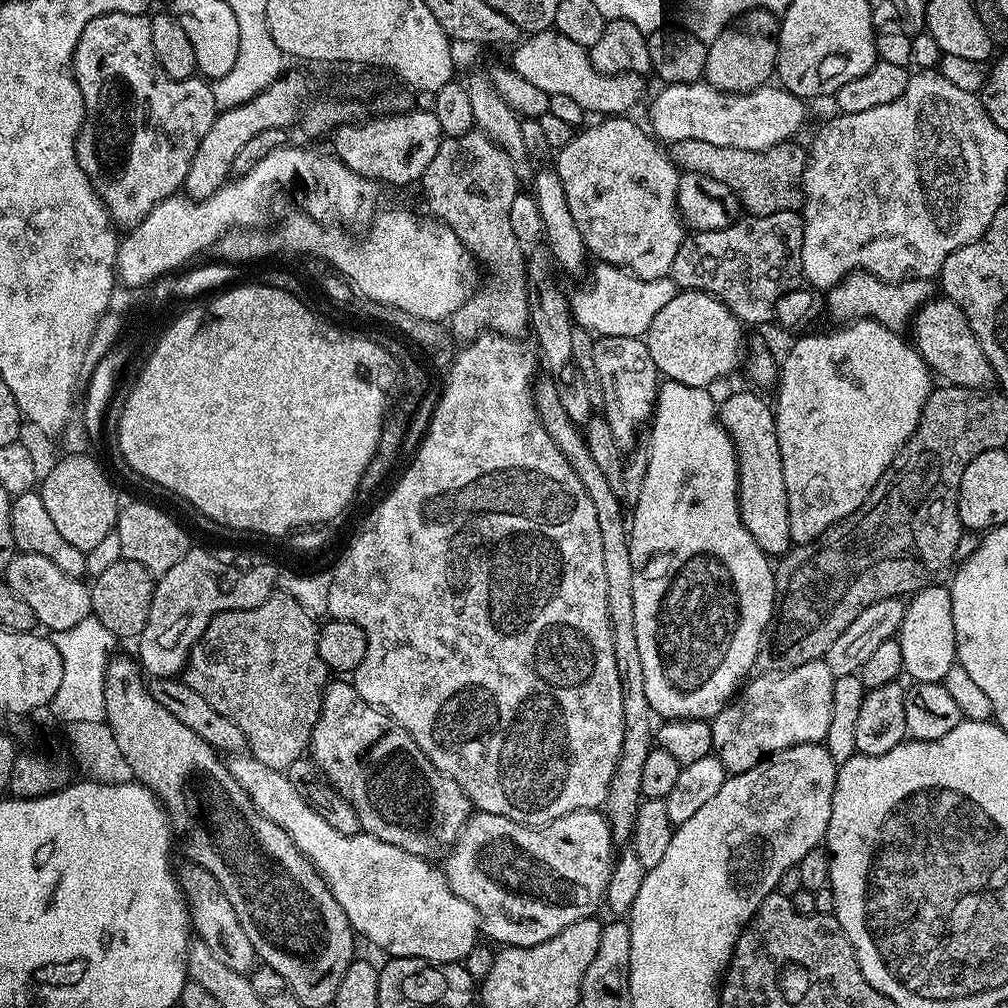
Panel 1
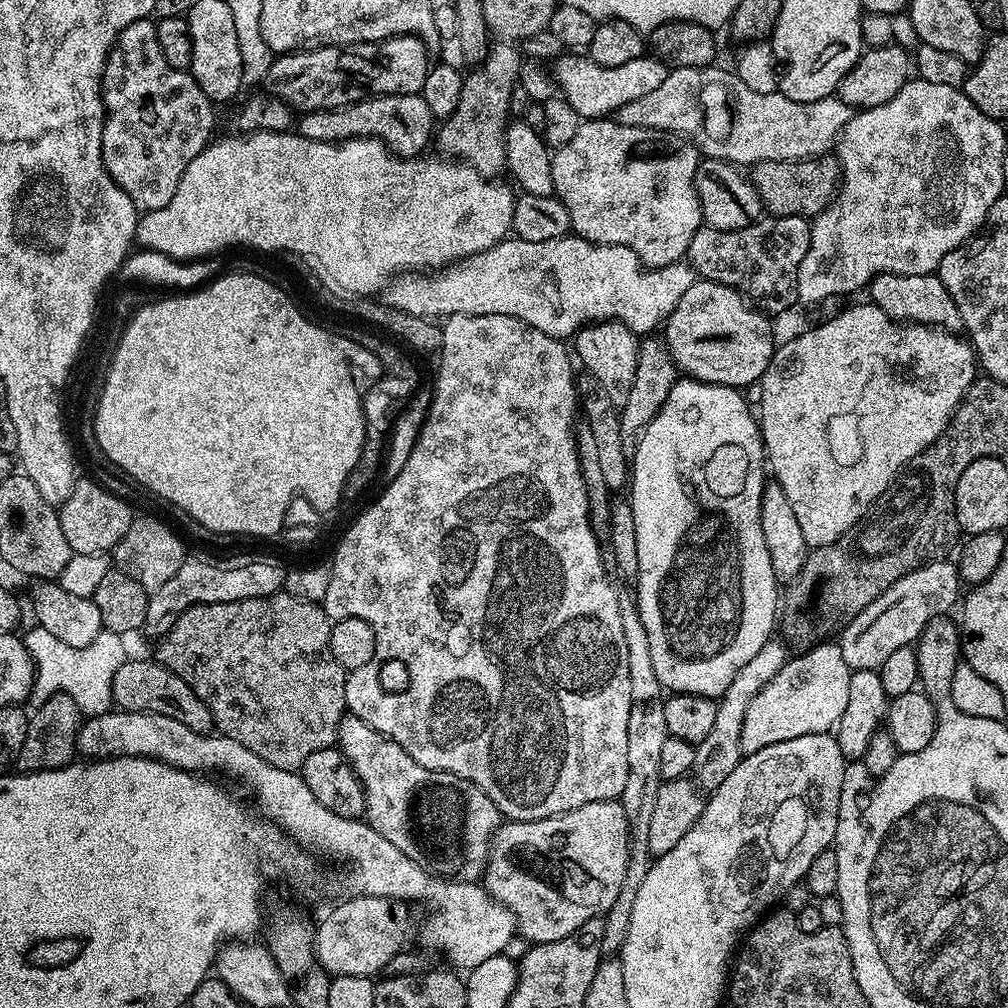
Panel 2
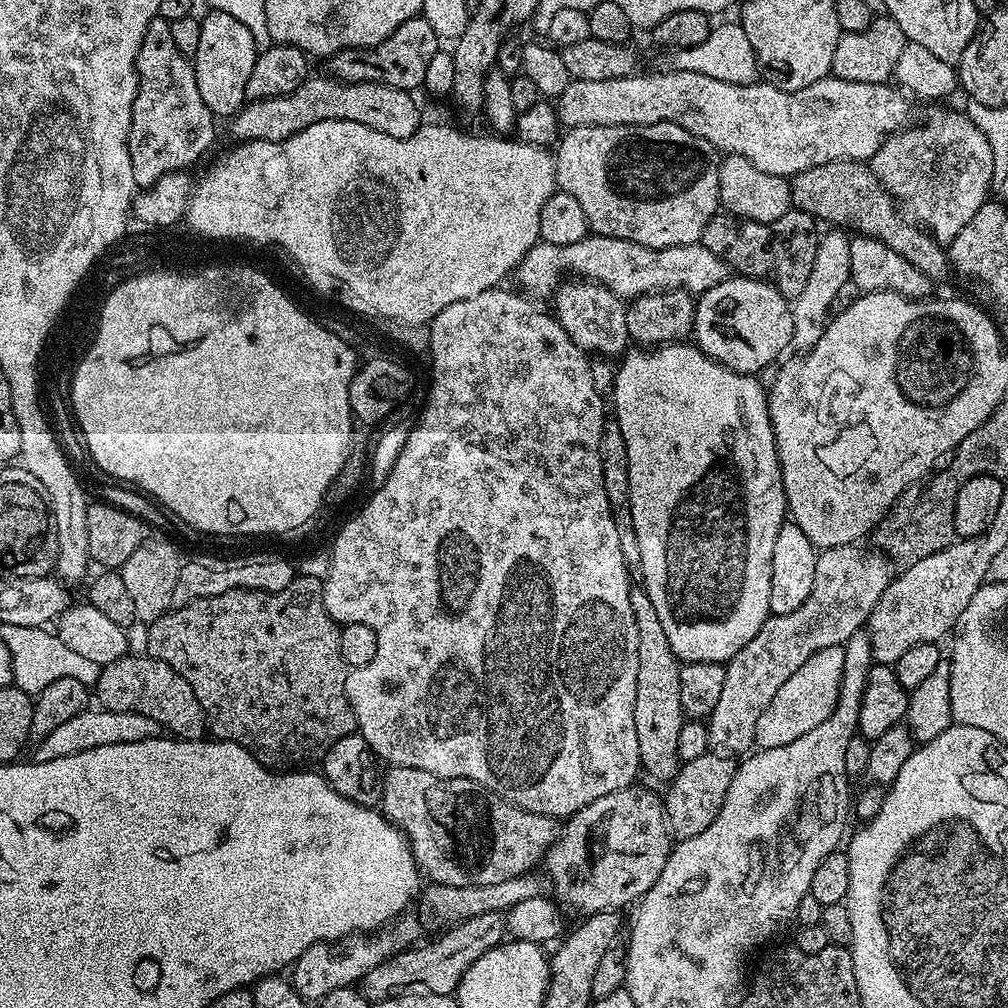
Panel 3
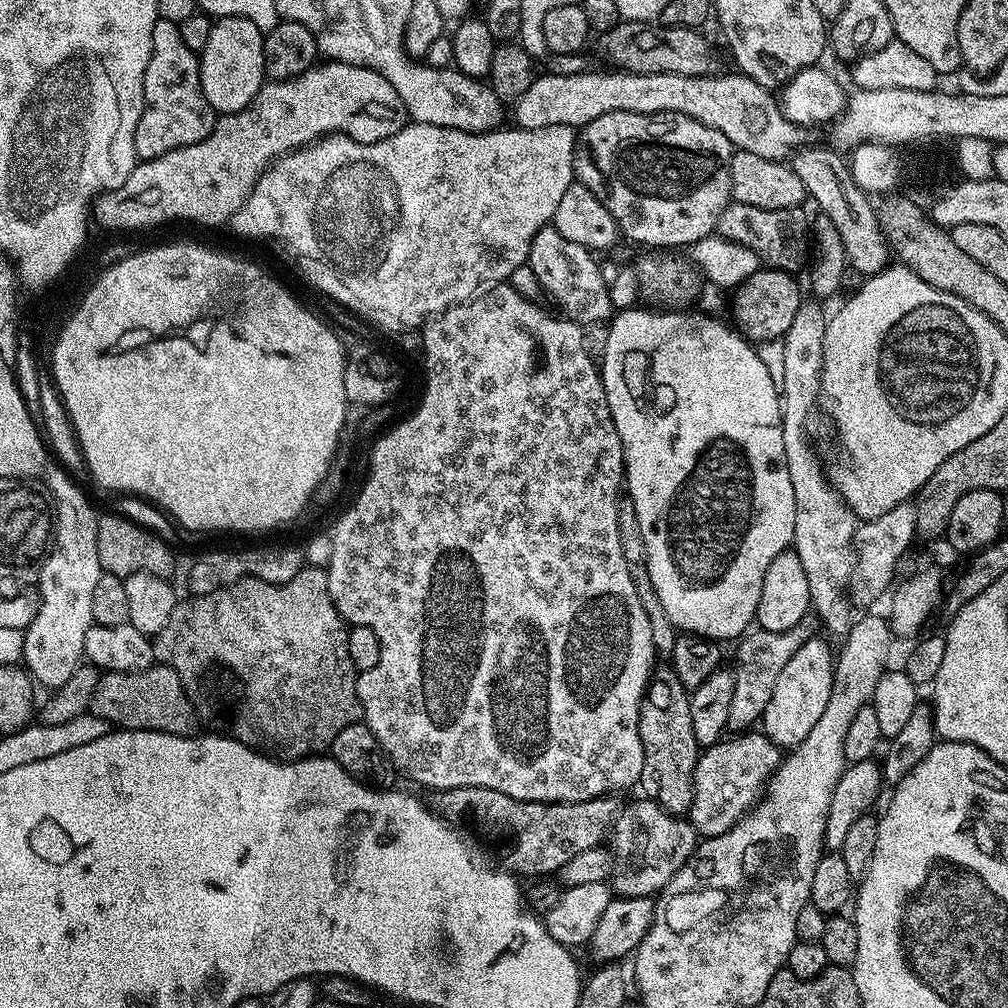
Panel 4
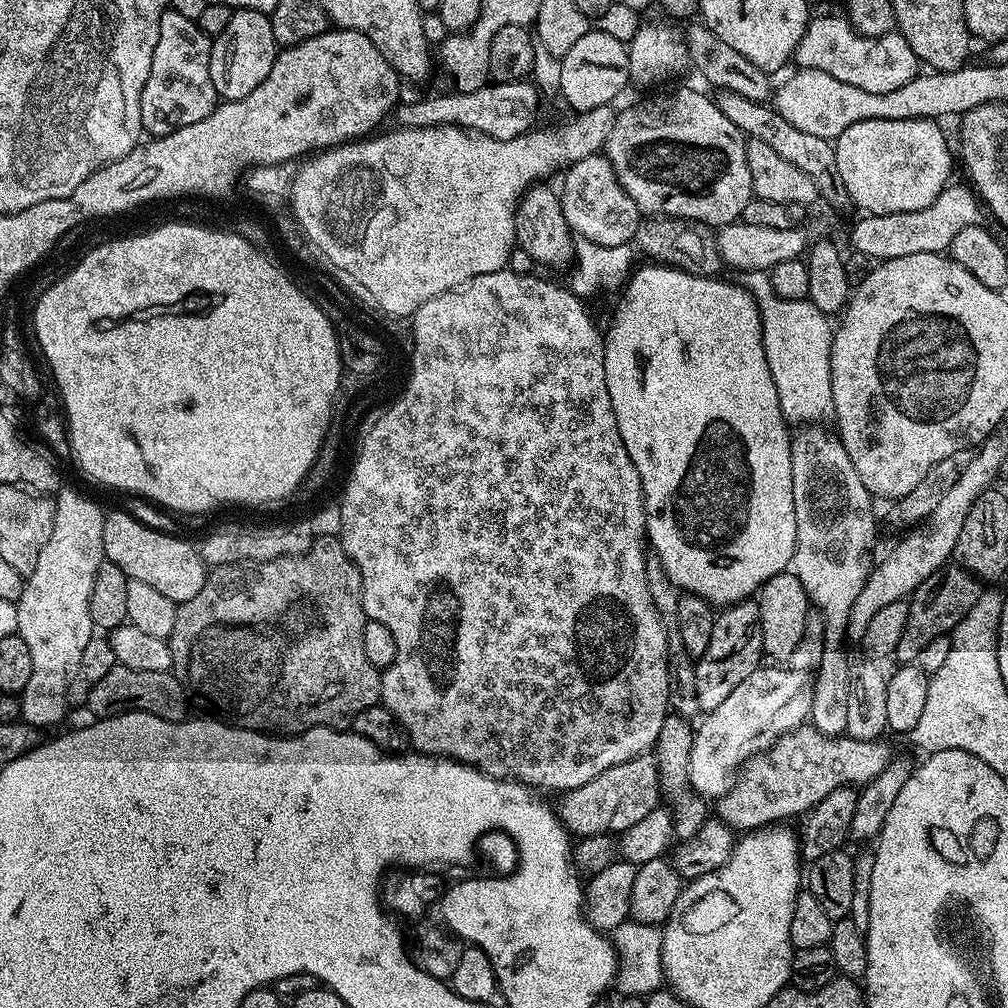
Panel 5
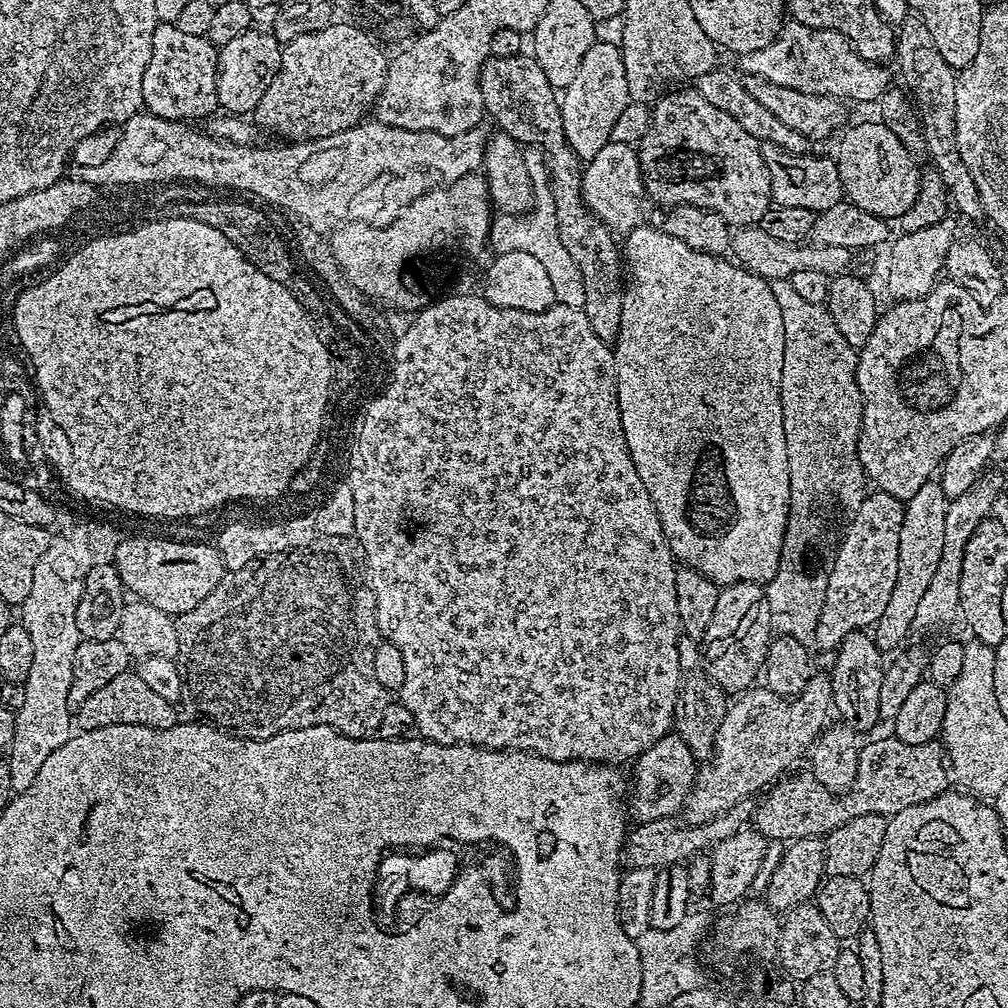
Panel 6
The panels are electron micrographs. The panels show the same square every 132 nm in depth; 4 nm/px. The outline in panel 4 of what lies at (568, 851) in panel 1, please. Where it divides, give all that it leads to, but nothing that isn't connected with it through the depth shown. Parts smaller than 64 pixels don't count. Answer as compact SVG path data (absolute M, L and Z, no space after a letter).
M639 798L633 804L619 809L614 825L615 851L628 856L628 865L620 877L615 877L614 888L622 896L652 896L665 888L682 870L682 866L695 854L698 833L691 820L671 816L662 806L647 798Z

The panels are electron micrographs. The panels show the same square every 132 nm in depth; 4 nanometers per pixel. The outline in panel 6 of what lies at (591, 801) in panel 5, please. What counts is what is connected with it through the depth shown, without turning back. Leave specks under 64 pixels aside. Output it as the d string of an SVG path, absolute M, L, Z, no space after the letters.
M675 734L663 736L635 757L632 766L630 795L626 804L630 812L632 807L633 814L637 816L635 819L645 824L675 817L683 809L692 784L696 780L698 758L690 750L690 746L686 746L686 742L682 742L682 738Z

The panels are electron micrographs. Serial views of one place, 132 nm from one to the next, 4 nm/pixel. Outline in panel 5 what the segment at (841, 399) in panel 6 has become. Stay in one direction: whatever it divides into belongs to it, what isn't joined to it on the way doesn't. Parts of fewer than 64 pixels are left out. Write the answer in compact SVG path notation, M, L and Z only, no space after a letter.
M745 272L739 277L741 288L756 299L760 311L760 321L764 331L764 349L766 362L770 366L770 378L778 390L778 402L785 420L789 425L812 424L815 420L824 420L833 415L832 405L832 337L833 325L828 325L829 317L807 298L803 300L786 300L772 287L772 277L768 272Z

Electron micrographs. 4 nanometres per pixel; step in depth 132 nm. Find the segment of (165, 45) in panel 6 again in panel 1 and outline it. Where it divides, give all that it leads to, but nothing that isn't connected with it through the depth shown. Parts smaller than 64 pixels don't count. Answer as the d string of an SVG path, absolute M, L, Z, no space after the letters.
M121 12L102 14L90 21L86 30L82 30L82 38L78 38L78 46L72 55L72 74L76 77L78 90L84 103L84 121L80 127L80 133L76 135L76 157L86 178L90 178L98 198L106 206L108 215L121 229L134 229L142 218L146 218L146 214L150 214L150 210L154 210L154 206L158 206L158 202L162 202L167 196L177 195L183 189L184 179L190 168L191 159L194 158L194 152L198 148L199 142L205 137L206 130L210 129L211 124L214 123L218 111L214 102L212 85L204 78L190 80L170 78L166 74L166 70L162 70L154 58L154 45L150 42L149 17L144 14L122 14Z

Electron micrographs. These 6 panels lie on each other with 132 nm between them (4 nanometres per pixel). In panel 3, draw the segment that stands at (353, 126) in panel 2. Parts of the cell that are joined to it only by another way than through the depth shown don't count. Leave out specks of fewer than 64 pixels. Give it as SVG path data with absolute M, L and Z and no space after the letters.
M323 78L324 80L305 79L294 91L278 98L253 100L231 117L232 132L237 141L246 140L285 140L306 126L314 126L314 122L327 120L345 120L346 122L362 122L362 126L370 126L370 130L378 130L382 134L390 134L390 138L410 138L422 126L420 108L416 105L416 96L411 92L403 92L394 86L385 84L343 84L341 80Z

